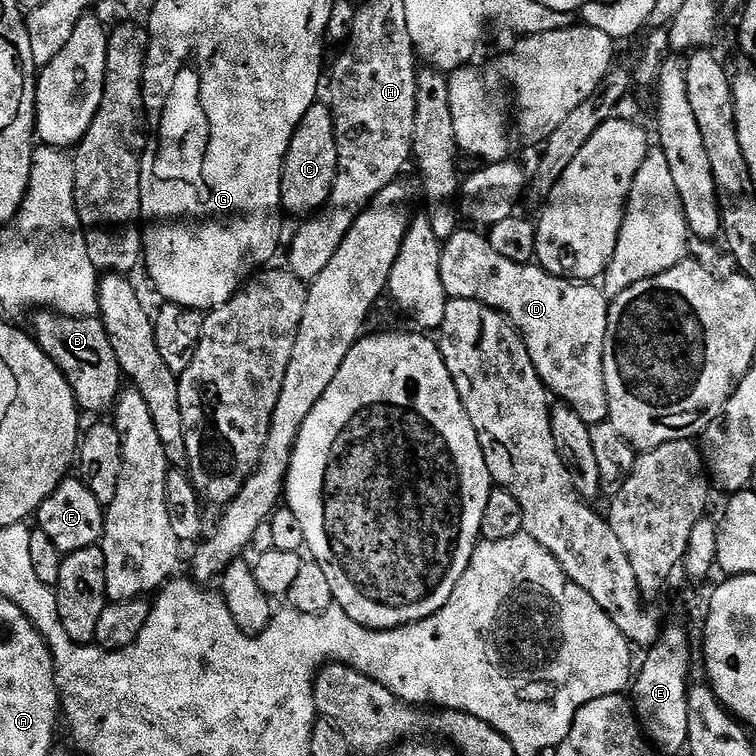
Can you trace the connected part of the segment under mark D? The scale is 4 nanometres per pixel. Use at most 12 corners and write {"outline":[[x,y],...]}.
{"outline":[[443,243],[454,300],[501,312],[538,378],[588,425],[608,419],[609,297],[494,254]]}

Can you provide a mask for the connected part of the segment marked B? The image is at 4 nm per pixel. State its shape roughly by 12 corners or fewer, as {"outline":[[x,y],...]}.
{"outline":[[51,310],[34,339],[85,413],[111,409],[122,373],[103,320]]}

